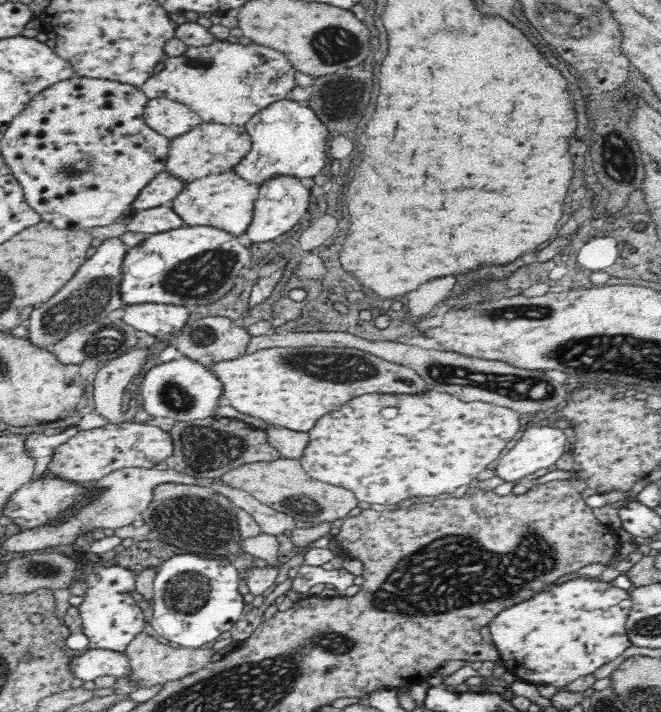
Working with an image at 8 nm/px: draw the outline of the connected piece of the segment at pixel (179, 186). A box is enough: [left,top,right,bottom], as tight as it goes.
[131,171,185,211]

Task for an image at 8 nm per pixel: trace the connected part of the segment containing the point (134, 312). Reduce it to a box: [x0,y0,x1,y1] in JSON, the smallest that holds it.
[123,304,190,339]

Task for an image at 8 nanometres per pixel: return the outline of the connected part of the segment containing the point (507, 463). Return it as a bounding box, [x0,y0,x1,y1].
[495,426,569,482]

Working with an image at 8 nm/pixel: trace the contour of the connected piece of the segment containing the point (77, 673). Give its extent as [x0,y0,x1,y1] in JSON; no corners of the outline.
[68,646,130,683]

